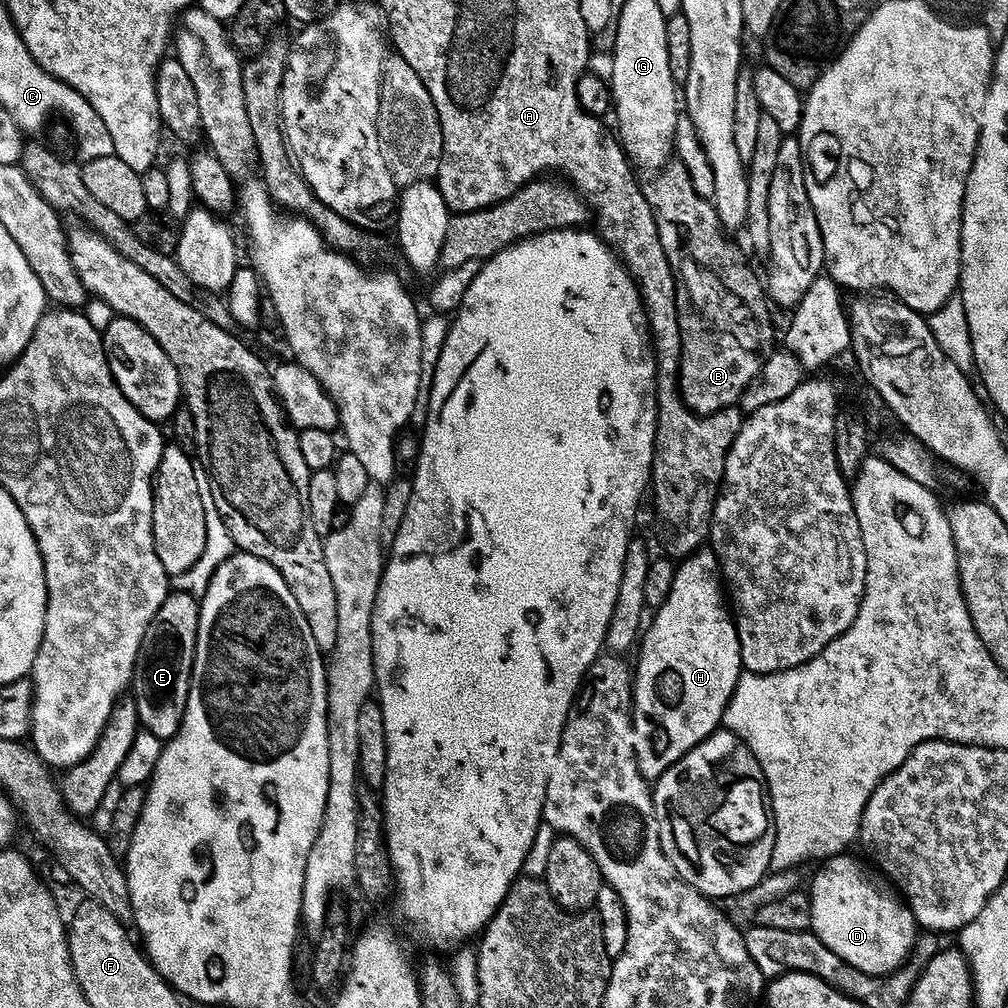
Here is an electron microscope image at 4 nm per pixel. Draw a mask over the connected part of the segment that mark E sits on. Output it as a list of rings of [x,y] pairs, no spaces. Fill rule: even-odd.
[[[173,591],[142,638],[130,692],[135,699],[143,731],[157,736],[160,742],[172,740],[180,733],[192,681],[199,625],[200,605],[197,597],[192,597],[188,592]]]

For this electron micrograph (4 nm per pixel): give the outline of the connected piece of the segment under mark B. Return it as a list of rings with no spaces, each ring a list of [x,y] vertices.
[[[688,352],[680,359],[678,391],[680,399],[698,416],[713,416],[716,412],[739,405],[746,389],[754,383],[762,371],[762,360],[748,352]]]

